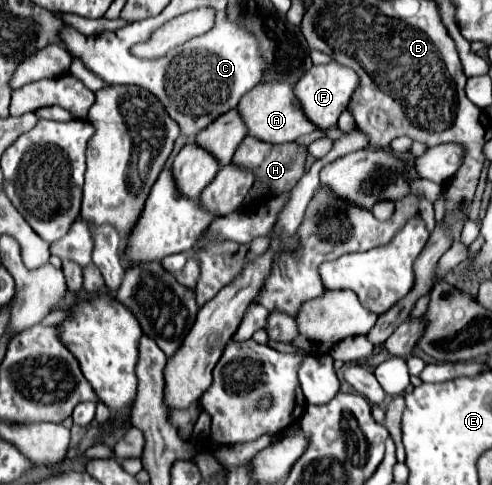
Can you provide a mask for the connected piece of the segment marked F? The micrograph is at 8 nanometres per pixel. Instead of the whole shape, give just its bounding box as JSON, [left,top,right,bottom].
[295,61,357,129]

